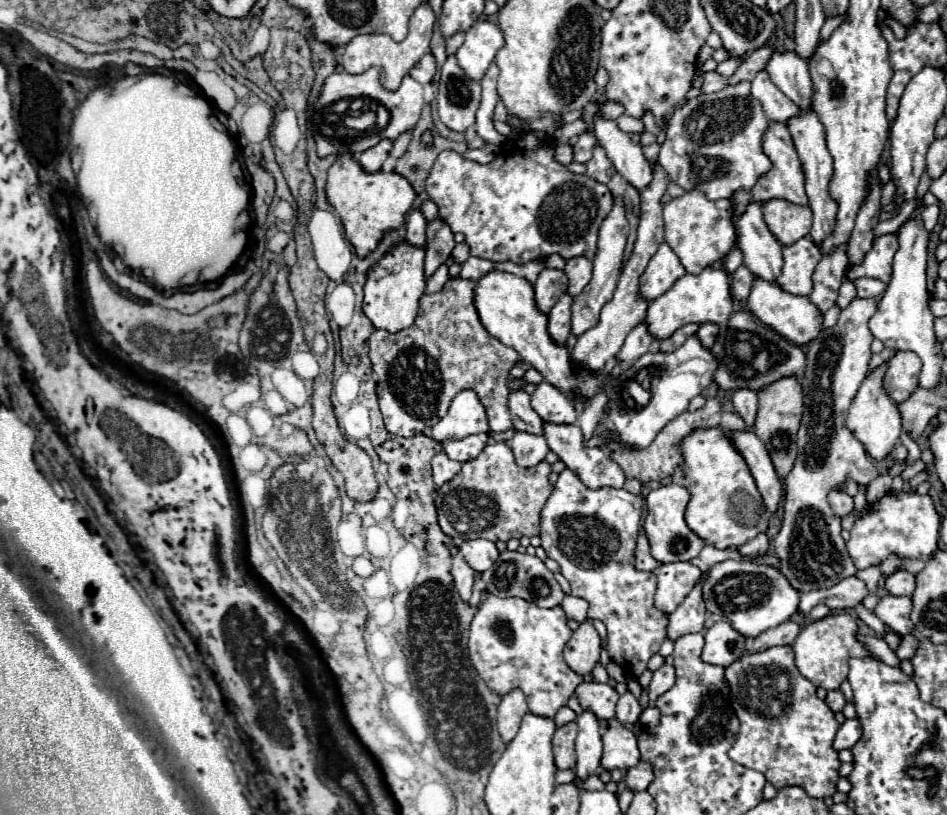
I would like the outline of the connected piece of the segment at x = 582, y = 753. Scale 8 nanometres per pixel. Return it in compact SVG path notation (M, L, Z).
M583 712L577 718L577 726L579 726L579 736L577 736L577 766L575 766L575 776L585 780L589 778L595 768L601 762L601 752L603 752L603 744L601 744L601 732L599 732L599 720L595 714L591 712Z

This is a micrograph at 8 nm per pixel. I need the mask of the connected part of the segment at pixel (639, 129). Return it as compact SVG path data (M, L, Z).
M622 115L616 119L616 122L619 128L627 133L642 133L645 130L641 120L634 117Z

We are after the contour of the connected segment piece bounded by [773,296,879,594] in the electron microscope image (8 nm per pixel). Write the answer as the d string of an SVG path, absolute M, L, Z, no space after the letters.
M877 296L853 298L851 304L841 310L837 326L821 330L819 338L811 340L807 346L807 368L803 378L805 412L797 432L797 460L783 480L783 524L773 540L775 554L781 560L779 570L799 594L831 588L857 572L841 538L841 518L829 508L827 496L835 486L845 486L847 478L867 488L879 474L863 444L845 426L849 404L867 376L873 340L867 324L877 304Z

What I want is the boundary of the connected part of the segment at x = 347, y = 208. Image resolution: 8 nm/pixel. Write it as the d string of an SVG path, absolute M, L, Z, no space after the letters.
M349 152L341 154L327 172L327 200L341 216L345 236L353 244L355 254L365 258L373 252L381 238L405 224L405 216L413 206L415 190L397 172L365 172Z

